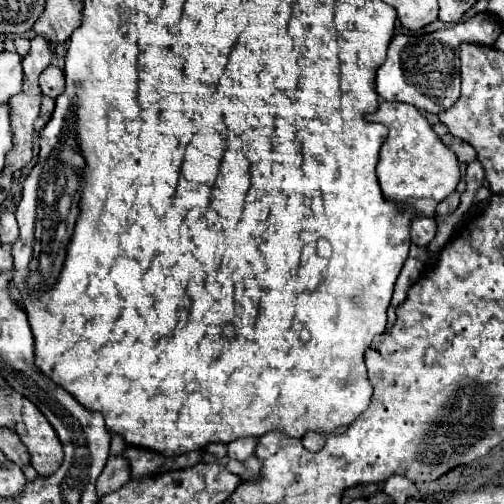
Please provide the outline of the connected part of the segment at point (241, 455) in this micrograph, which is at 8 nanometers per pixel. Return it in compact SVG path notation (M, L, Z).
M239 437L239 439L235 439L235 441L229 443L229 451L227 451L227 455L229 455L231 459L245 461L247 457L253 455L253 451L255 451L255 443L257 443L255 437Z

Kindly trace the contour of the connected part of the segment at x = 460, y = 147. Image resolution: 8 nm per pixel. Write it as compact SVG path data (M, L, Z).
M437 123L433 129L435 129L435 133L441 137L441 141L443 141L443 143L457 155L459 161L463 161L463 163L471 163L471 161L477 157L475 149L473 149L471 145L467 145L465 141L453 137L453 135L447 131L447 127L445 127L443 123Z

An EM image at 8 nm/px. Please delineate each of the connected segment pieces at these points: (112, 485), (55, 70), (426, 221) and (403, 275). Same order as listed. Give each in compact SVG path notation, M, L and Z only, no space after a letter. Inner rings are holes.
M111 455L103 473L97 479L97 495L107 495L117 491L121 485L129 481L129 463L125 463L123 455Z
M49 65L49 67L41 73L41 77L39 77L39 85L41 85L43 95L55 99L55 97L59 97L59 95L63 93L63 89L65 89L65 73L63 73L59 67Z
M415 217L411 221L411 243L419 245L419 247L427 247L433 237L437 233L437 225L435 219L429 217Z
M409 257L405 261L405 265L403 265L403 269L399 273L399 279L395 283L395 293L393 293L393 299L391 299L391 307L399 307L405 301L405 295L407 295L409 287L419 279L421 271L423 271L423 267L421 267L421 263L417 259Z

